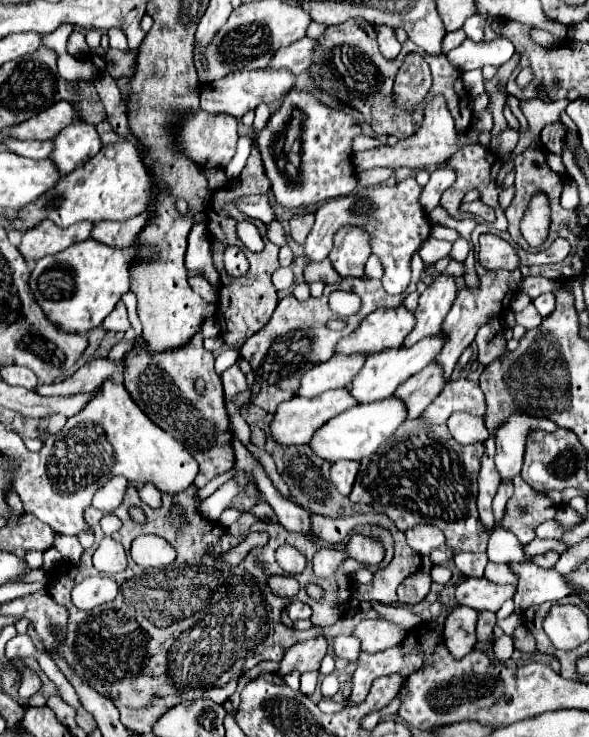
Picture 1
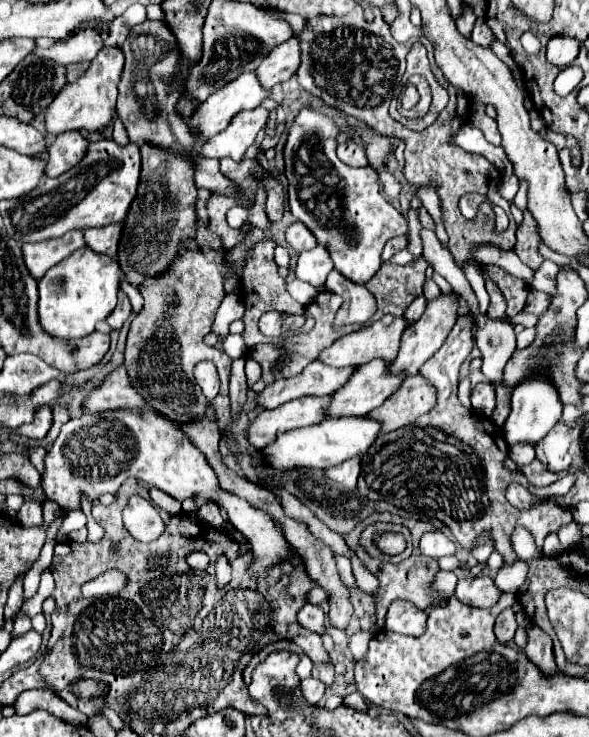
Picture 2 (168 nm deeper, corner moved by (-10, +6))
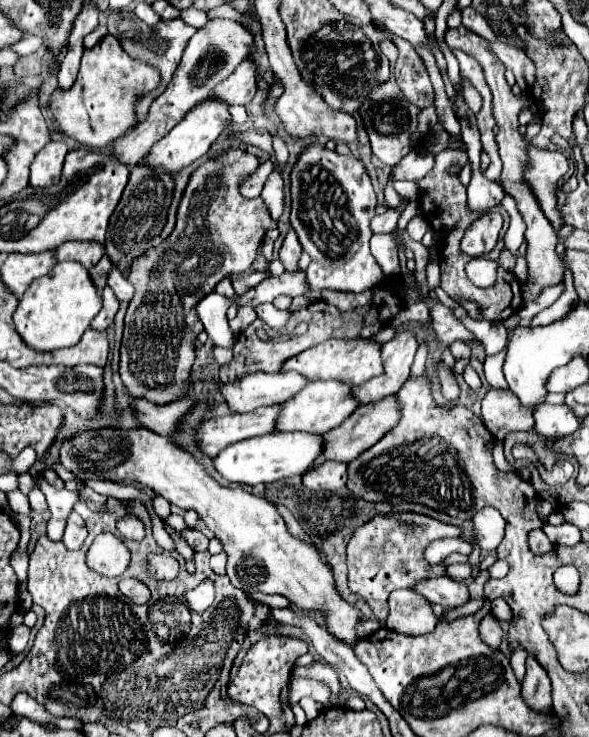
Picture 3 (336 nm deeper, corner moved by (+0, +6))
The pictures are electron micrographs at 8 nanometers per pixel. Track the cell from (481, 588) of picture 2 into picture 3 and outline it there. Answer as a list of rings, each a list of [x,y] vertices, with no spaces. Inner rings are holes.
[[[437,577],[433,581],[421,581],[415,587],[415,591],[419,595],[423,595],[427,601],[443,605],[445,609],[461,607],[471,599],[467,585],[463,581],[455,581],[449,577]]]

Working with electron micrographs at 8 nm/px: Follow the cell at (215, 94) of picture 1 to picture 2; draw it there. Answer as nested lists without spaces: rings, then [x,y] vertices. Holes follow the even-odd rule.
[[[243,73],[201,103],[199,113],[187,121],[189,131],[211,139],[215,133],[221,133],[239,111],[259,107],[265,97],[269,97],[269,91],[259,85],[255,73]]]

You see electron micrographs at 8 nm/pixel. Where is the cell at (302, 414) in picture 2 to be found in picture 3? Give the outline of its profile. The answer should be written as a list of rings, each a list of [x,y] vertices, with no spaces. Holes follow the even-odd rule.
[[[271,405],[271,407],[261,407],[251,413],[233,413],[225,417],[213,417],[205,419],[199,427],[197,433],[197,443],[201,449],[217,457],[227,445],[255,437],[255,435],[265,435],[273,433],[277,427],[277,419],[283,411],[283,405]]]

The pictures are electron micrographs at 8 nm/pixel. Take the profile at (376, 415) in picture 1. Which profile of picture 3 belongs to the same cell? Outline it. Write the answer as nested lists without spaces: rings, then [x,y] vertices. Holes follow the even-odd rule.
[[[275,431],[229,445],[229,449],[221,451],[215,457],[215,467],[231,483],[243,483],[243,485],[275,483],[281,479],[303,475],[321,455],[323,447],[325,447],[323,435],[303,433],[303,431],[289,431],[289,433]]]

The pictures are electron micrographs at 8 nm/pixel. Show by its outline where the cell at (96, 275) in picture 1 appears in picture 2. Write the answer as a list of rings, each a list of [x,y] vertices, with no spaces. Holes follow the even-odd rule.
[[[89,247],[77,249],[71,257],[51,267],[39,281],[39,323],[45,333],[57,339],[83,339],[95,331],[95,323],[111,315],[117,305],[123,271],[115,257],[93,253]]]

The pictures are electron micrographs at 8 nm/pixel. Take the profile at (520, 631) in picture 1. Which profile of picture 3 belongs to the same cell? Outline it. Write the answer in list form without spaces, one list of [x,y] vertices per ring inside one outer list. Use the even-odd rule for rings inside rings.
[[[533,655],[527,657],[527,673],[523,677],[521,693],[531,709],[551,711],[551,683],[545,669],[541,669],[539,661],[533,659]]]

